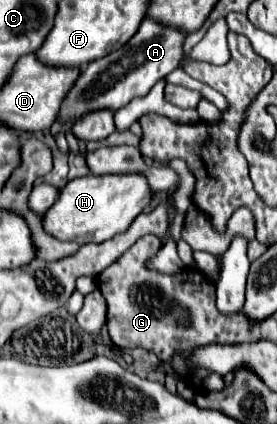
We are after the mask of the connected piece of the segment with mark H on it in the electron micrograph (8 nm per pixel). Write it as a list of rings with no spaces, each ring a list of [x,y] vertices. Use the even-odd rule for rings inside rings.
[[[139,173],[123,175],[85,175],[69,181],[57,203],[43,215],[45,231],[61,241],[101,243],[129,229],[131,221],[145,211],[153,199],[153,189],[147,183],[147,177]]]

